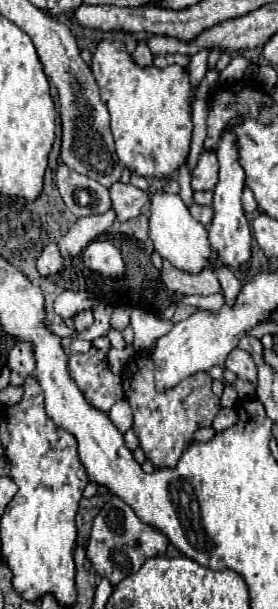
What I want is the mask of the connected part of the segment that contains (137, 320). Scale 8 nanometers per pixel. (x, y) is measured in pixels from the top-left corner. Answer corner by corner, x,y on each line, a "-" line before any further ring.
134,309
130,325
134,327
134,349
146,351
156,343
156,339
166,335
174,323
172,321
156,321
152,313
148,313
144,309

